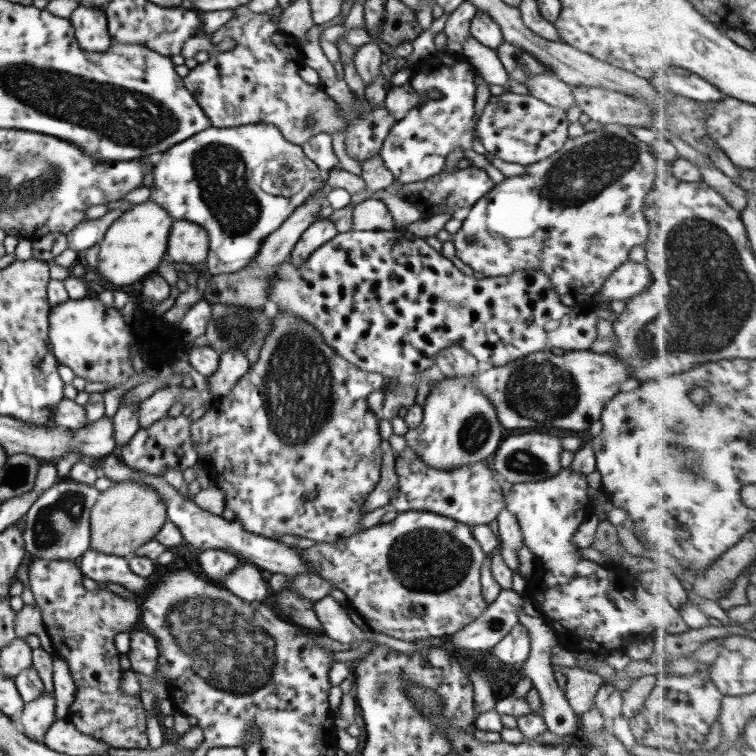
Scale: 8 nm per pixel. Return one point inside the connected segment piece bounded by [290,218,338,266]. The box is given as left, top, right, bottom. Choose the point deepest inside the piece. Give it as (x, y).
(322, 230)

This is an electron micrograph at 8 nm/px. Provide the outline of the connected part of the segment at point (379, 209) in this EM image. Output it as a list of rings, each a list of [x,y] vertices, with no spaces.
[[[371,197],[355,205],[352,230],[382,231],[395,229],[389,208],[378,198]]]

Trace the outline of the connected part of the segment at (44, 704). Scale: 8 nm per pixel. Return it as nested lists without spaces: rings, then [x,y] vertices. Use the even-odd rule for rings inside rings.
[[[47,691],[38,699],[24,704],[22,726],[24,735],[32,741],[44,742],[44,735],[56,720],[56,699]]]

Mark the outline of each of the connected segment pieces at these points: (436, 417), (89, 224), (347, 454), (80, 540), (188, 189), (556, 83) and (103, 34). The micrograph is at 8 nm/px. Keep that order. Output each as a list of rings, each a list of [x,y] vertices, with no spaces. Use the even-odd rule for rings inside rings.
[[[478,373],[471,376],[448,376],[439,382],[439,386],[431,389],[423,407],[422,422],[416,427],[414,438],[406,438],[409,446],[428,466],[433,466],[438,470],[450,470],[454,467],[470,466],[481,460],[489,458],[498,450],[501,441],[504,439],[502,432],[504,428],[498,420],[496,411],[491,405],[490,399],[473,383],[473,378]]]
[[[122,209],[109,210],[108,214],[97,220],[86,220],[78,224],[68,235],[68,249],[76,252],[88,250],[99,244],[108,228],[122,216]]]
[[[276,309],[272,324],[271,331],[264,338],[258,361],[250,366],[226,396],[218,399],[217,405],[206,411],[200,419],[191,422],[194,448],[199,457],[204,454],[209,468],[214,468],[216,472],[216,476],[212,478],[214,486],[224,491],[226,508],[234,512],[235,520],[248,532],[271,539],[279,539],[286,534],[310,538],[316,542],[337,542],[341,538],[349,539],[353,534],[361,531],[360,520],[368,514],[368,511],[363,508],[364,503],[380,480],[383,451],[380,447],[381,437],[378,432],[379,419],[370,410],[367,398],[371,392],[383,389],[389,383],[388,379],[382,376],[382,373],[360,370],[338,356],[333,348],[325,343],[322,333],[315,326],[301,318],[296,318],[291,312]]]
[[[69,479],[59,480],[45,490],[24,516],[23,539],[27,553],[53,561],[74,561],[82,556],[90,546],[90,515],[100,493],[93,486]]]
[[[250,123],[236,127],[211,126],[185,141],[172,145],[154,159],[153,176],[154,181],[149,187],[150,200],[167,210],[173,220],[186,220],[206,230],[210,248],[206,265],[212,275],[220,275],[240,271],[251,265],[266,238],[280,228],[281,224],[288,220],[294,210],[303,205],[308,197],[312,197],[313,192],[323,187],[322,180],[325,173],[303,153],[301,145],[288,142],[277,126]],[[274,158],[302,162],[304,180],[300,184],[308,182],[308,186],[306,188],[302,186],[296,194],[288,198],[264,192],[262,180],[266,176],[266,168],[270,160]]]
[[[529,74],[525,85],[530,88],[531,95],[550,106],[568,111],[576,104],[573,85],[562,82],[552,74]]]
[[[80,4],[69,16],[75,37],[86,52],[106,52],[113,43],[108,31],[105,12]]]

